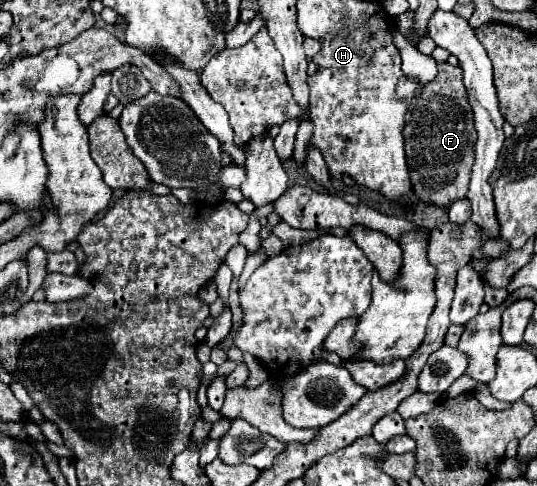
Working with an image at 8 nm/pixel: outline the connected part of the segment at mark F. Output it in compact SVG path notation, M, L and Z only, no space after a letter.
M438 63L438 75L420 89L414 111L406 119L404 141L412 189L420 201L450 207L454 201L466 197L474 165L476 129L460 67Z

